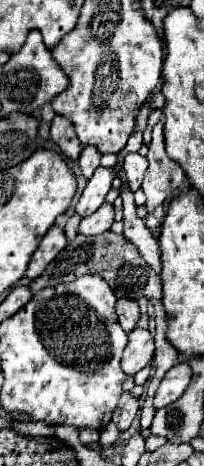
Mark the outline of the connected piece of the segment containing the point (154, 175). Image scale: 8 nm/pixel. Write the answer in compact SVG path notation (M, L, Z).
M162 121L154 125L154 137L152 137L152 145L148 149L150 167L142 181L142 191L148 197L148 201L146 201L148 213L152 213L158 205L162 205L186 179L182 167L174 159L170 159L164 149L162 129L164 129Z

